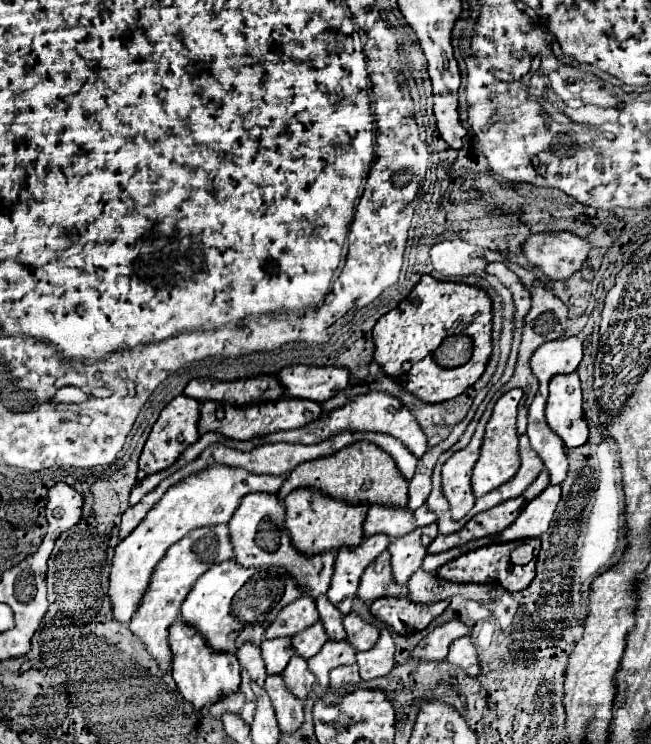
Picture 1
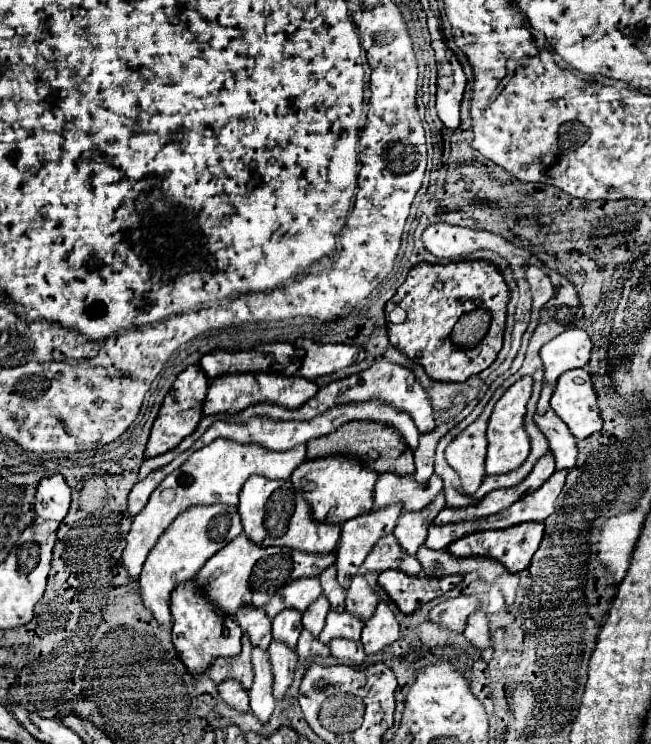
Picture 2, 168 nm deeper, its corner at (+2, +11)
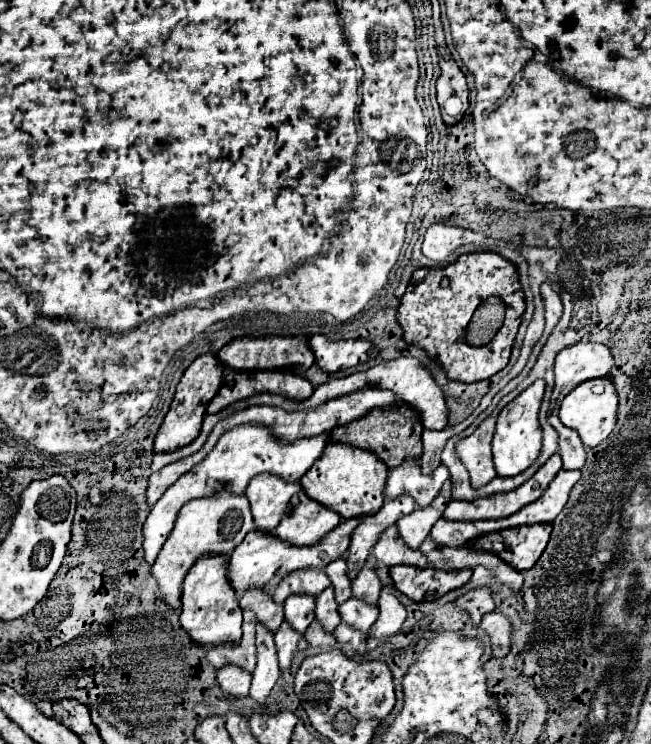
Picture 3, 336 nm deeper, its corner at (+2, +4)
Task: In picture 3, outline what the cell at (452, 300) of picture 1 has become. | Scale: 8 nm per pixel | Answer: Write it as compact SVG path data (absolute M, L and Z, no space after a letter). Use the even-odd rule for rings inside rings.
M470 252L462 254L446 268L416 270L398 308L398 322L404 328L404 340L434 356L450 380L478 382L494 376L508 364L518 326L522 322L522 310L526 310L526 302L518 282L516 264L496 252ZM490 296L492 300L486 300ZM494 296L500 296L506 302L506 320L504 302ZM482 300L484 304L480 304ZM478 304L480 308L476 308ZM502 322L504 326L500 328Z

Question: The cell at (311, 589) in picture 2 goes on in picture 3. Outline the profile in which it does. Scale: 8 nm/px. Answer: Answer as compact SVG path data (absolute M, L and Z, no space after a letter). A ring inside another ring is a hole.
M324 570L320 572L292 572L292 576L284 576L280 588L274 592L274 600L284 604L284 600L292 594L310 594L318 596L324 588L330 586L330 580Z

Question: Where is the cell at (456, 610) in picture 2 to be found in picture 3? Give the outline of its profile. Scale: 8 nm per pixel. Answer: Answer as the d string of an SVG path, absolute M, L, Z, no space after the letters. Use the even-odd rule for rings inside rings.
M486 586L466 592L464 596L460 596L460 598L456 600L456 604L462 606L462 608L472 616L472 622L474 622L474 624L480 624L480 620L482 620L484 614L496 610L496 604L494 604L494 600L492 600L492 592L490 592L490 588L486 588Z

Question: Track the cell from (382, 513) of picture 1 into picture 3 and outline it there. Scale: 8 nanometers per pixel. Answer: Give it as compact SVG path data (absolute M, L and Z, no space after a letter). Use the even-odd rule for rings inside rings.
M406 460L404 464L390 470L384 494L386 500L410 494L416 500L416 504L424 508L438 496L446 478L448 470L442 464L432 474L422 474L418 460Z

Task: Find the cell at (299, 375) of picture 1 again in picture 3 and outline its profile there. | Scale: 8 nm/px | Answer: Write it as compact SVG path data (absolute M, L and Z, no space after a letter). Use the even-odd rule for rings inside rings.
M310 336L310 348L316 364L326 372L338 372L356 364L368 362L372 354L370 340L328 340L326 336Z

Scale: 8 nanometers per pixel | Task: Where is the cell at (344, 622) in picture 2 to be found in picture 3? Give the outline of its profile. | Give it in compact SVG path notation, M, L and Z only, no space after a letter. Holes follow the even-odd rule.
M352 596L350 600L346 600L340 606L340 616L342 616L342 622L348 622L350 626L354 626L360 632L368 632L370 626L378 618L378 606L360 602L360 598Z

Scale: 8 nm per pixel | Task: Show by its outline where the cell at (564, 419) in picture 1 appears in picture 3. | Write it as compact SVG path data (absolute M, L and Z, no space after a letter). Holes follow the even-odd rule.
M592 378L576 386L562 400L560 420L564 426L574 428L588 448L594 448L602 440L606 440L612 434L612 430L616 428L616 408L618 408L618 394L616 394L612 380L610 378Z

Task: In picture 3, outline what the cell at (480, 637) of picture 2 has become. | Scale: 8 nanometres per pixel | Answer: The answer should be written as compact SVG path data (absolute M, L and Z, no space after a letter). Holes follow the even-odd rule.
M490 612L482 618L480 628L490 636L494 656L504 658L510 652L510 638L512 638L512 622L500 614L500 612Z

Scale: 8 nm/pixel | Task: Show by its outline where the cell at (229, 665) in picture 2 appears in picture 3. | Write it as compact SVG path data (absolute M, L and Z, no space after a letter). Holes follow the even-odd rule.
M244 612L244 624L242 624L242 640L240 644L222 644L220 648L208 648L208 660L222 668L224 664L236 664L248 672L254 672L256 668L256 616L252 612Z

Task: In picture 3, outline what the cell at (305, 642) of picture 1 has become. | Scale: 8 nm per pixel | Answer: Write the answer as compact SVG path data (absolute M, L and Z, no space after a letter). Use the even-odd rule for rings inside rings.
M328 586L318 598L316 598L316 620L322 622L326 632L334 632L334 628L340 624L338 604L334 600L332 586Z

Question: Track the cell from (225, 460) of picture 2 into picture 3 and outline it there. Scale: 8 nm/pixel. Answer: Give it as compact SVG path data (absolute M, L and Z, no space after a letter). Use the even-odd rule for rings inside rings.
M252 422L234 426L232 430L222 434L222 438L214 446L214 450L200 464L196 464L190 472L180 476L178 482L172 484L164 492L164 496L152 506L152 512L144 524L144 556L146 556L148 564L154 564L160 548L164 546L166 538L170 536L170 532L174 528L174 522L176 522L180 508L186 502L190 502L194 498L212 496L222 486L226 486L228 490L232 490L236 494L242 494L246 490L248 482L256 474L262 474L262 472L276 474L288 482L298 482L312 468L312 464L322 456L322 450L328 442L328 436L330 434L324 432L320 436L300 438L296 442L282 442L274 436L274 432L268 426L252 424Z

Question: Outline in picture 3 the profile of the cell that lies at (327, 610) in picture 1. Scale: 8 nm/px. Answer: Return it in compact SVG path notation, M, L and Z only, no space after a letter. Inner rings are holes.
M346 554L340 556L340 558L336 558L324 570L326 570L326 574L332 580L332 586L334 586L334 592L336 592L336 602L344 604L344 600L348 600L352 596L350 578L348 578L348 572L346 572Z

